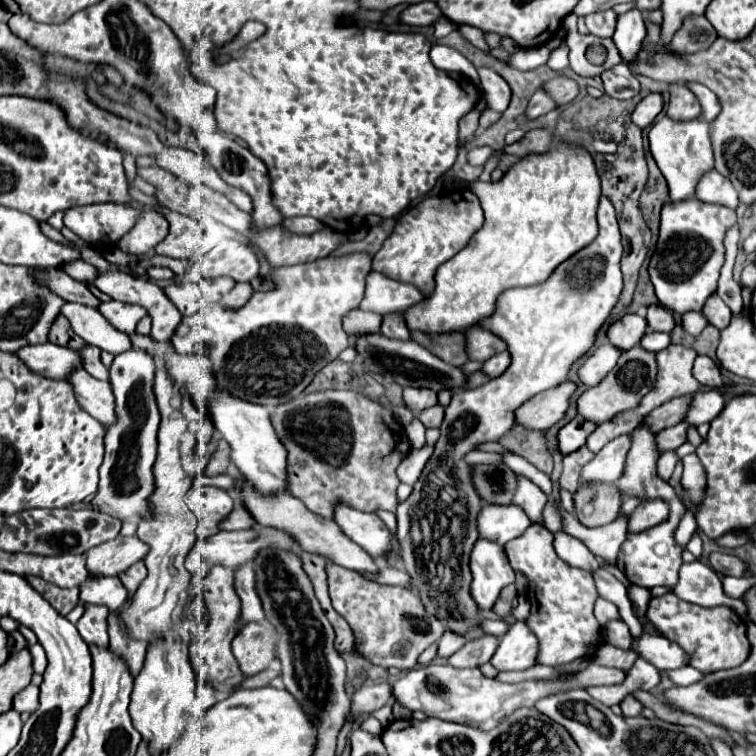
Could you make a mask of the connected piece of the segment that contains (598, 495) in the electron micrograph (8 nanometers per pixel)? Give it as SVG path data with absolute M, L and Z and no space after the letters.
M581 483L575 493L575 513L585 527L607 525L621 511L621 493L615 485Z

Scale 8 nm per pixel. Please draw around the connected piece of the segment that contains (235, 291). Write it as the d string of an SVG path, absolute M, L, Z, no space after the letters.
M237 283L237 285L223 297L223 303L229 305L231 309L237 309L239 305L243 305L243 303L249 299L251 293L253 293L253 287L251 287L249 283Z

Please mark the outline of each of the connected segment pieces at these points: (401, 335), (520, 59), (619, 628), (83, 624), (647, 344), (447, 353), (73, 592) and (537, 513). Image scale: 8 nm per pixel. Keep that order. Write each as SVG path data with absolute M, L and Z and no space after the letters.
M403 311L399 313L387 313L383 315L383 323L381 323L381 333L385 337L391 337L391 339L407 339L409 337L409 329L403 321Z
M537 45L537 47L531 47L531 49L519 49L517 53L513 53L513 59L509 61L509 65L515 67L515 69L521 69L521 71L535 69L535 67L541 67L541 65L547 63L549 53L551 51L545 45Z
M621 619L609 621L603 627L603 637L607 643L611 643L613 647L619 647L619 649L631 649L631 643L633 643L629 627Z
M85 605L83 617L77 621L79 635L89 645L103 645L103 649L109 645L109 633L107 633L107 617L109 609L103 605Z
M647 331L647 335L641 339L641 347L653 353L663 351L667 345L671 345L671 335L659 331Z
M411 333L411 337L423 347L427 347L431 353L435 353L439 359L451 365L463 365L469 361L465 351L465 337L459 337L459 333L437 335L437 337L429 337L427 333Z
M27 577L27 581L61 613L67 615L77 603L79 603L79 589L57 589L57 585L51 585L49 581L43 581L41 577Z
M517 475L517 491L515 491L515 505L523 507L525 513L533 523L543 523L541 511L547 503L547 495L525 475Z

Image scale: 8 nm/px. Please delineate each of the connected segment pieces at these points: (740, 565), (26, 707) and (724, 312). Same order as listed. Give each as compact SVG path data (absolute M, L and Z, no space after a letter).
M711 553L709 563L721 575L733 575L733 577L747 575L747 565L739 557L729 553Z
M27 685L23 691L19 691L13 697L13 709L19 713L33 713L39 707L39 687L35 685Z
M713 295L713 297L707 301L707 305L705 305L705 309L703 309L703 315L707 317L707 321L709 321L711 325L715 325L715 327L719 327L719 329L729 327L729 323L731 323L731 311L729 311L729 307L721 301L719 295Z

